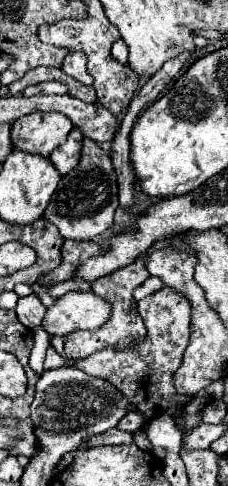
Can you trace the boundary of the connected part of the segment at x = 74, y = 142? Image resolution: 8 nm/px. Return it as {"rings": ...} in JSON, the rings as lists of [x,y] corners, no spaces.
{"rings":[[[74,127],[70,133],[68,133],[68,139],[64,145],[60,145],[56,151],[52,151],[50,159],[54,163],[54,167],[60,171],[60,173],[68,173],[72,171],[76,165],[78,165],[78,159],[80,159],[80,149],[82,149],[82,133],[78,127]]]}

